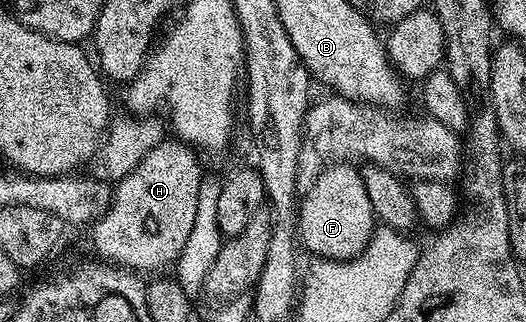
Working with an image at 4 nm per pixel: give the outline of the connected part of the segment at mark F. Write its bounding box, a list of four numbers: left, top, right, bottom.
[298,163,378,261]

